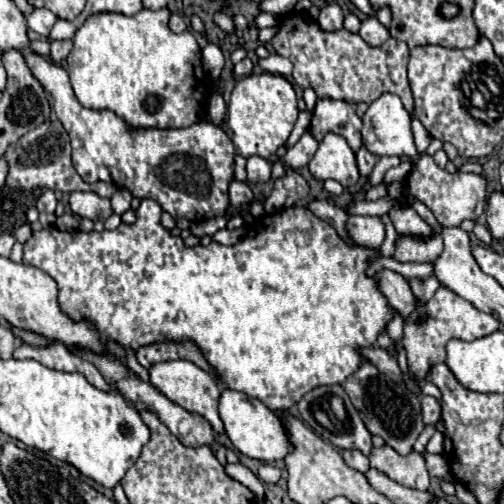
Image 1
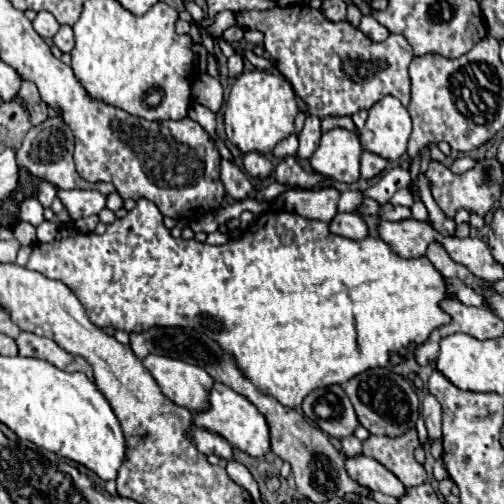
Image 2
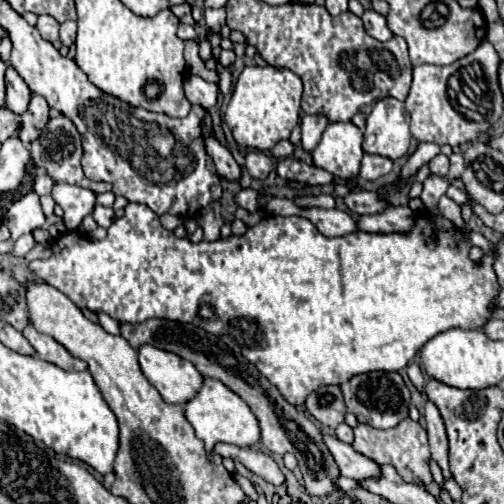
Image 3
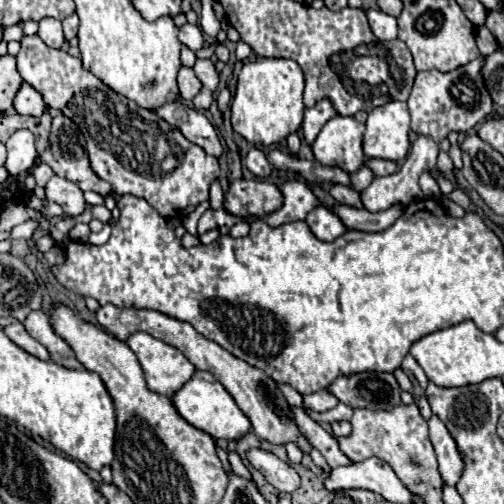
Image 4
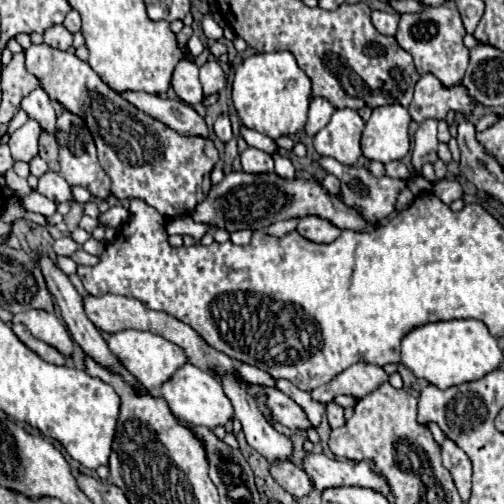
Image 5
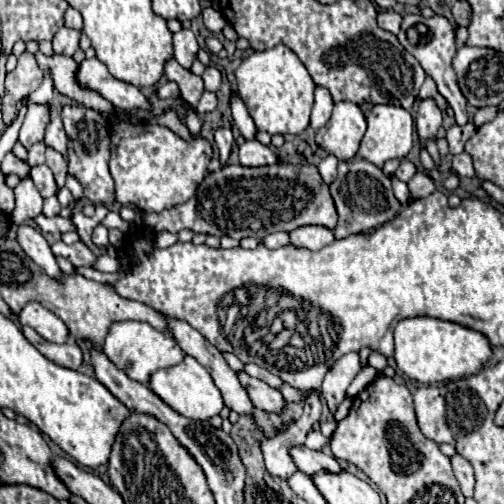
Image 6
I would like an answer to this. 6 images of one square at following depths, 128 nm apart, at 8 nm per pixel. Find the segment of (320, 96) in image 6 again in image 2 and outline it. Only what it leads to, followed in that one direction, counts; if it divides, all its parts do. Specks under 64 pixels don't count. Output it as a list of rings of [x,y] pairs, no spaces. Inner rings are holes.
[[[308,116],[306,124],[302,128],[302,132],[298,134],[300,138],[300,146],[298,146],[298,156],[300,158],[310,158],[312,152],[318,148],[322,136],[322,128],[320,128],[320,118],[316,116]]]

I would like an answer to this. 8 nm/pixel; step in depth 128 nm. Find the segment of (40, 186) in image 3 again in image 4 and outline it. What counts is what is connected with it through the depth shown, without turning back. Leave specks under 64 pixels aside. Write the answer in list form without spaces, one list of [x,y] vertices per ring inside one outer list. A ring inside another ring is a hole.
[[[38,162],[38,164],[34,166],[34,170],[32,170],[32,176],[36,178],[36,184],[38,184],[38,186],[44,186],[44,184],[54,176],[54,172],[52,172],[52,168],[50,168],[46,162]]]

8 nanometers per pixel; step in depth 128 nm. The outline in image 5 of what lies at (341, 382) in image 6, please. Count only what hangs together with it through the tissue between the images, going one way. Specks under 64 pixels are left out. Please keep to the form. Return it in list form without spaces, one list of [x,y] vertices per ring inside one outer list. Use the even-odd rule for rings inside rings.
[[[334,400],[328,402],[328,406],[326,406],[326,416],[328,416],[328,422],[330,422],[332,428],[344,424],[344,408],[338,406]]]

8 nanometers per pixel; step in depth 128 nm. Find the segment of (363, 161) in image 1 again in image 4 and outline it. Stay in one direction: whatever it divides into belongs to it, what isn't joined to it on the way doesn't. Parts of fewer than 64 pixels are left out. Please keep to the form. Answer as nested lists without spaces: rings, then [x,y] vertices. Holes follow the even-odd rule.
[[[366,160],[366,164],[372,168],[374,176],[390,176],[396,172],[396,162],[390,162],[390,160]]]

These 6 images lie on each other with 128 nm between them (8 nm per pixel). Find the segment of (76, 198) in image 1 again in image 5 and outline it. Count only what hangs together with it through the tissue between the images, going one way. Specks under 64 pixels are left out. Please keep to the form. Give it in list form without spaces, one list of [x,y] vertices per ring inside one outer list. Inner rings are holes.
[[[48,170],[46,174],[42,174],[38,178],[38,188],[36,192],[44,194],[46,198],[54,200],[56,204],[64,202],[64,200],[72,200],[72,192],[70,192],[70,184],[56,172]]]

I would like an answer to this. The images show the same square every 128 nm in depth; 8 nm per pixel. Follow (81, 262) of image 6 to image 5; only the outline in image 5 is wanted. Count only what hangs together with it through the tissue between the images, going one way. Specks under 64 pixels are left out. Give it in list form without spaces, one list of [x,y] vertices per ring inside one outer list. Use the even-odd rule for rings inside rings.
[[[58,238],[54,242],[54,252],[58,256],[72,256],[80,246],[72,238]]]

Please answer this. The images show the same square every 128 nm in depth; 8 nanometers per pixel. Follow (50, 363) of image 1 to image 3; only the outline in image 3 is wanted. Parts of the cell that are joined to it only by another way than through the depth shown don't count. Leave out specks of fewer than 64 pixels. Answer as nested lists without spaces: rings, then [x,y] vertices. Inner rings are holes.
[[[28,324],[22,334],[36,348],[38,358],[42,358],[46,362],[52,362],[52,364],[56,364],[56,366],[60,366],[64,370],[86,370],[88,368],[82,360],[74,358],[62,344],[58,344],[52,336],[46,336],[46,334],[38,332],[34,328],[34,324]]]

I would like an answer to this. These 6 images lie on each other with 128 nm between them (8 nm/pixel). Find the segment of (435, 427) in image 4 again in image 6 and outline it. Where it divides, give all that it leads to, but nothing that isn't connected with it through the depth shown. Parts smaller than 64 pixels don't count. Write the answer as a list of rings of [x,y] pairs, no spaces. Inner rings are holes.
[[[456,454],[452,458],[452,468],[454,468],[454,474],[460,482],[460,488],[462,488],[462,494],[466,498],[472,498],[474,496],[474,468],[468,460],[464,460],[460,454]]]

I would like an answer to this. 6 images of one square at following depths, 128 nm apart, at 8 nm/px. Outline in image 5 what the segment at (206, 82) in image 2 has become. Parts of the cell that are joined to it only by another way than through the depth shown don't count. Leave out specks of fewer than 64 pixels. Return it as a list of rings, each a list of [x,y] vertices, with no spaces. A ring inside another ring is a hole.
[[[180,60],[172,74],[172,88],[178,94],[178,98],[184,100],[186,104],[190,106],[200,104],[204,98],[204,92],[198,78],[198,66],[194,62]]]

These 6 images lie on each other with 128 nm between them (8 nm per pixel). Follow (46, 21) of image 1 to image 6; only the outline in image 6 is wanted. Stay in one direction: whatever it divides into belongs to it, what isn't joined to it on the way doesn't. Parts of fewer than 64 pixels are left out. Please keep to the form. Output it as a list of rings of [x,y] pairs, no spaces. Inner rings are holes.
[[[60,28],[52,40],[54,44],[54,54],[62,54],[62,56],[74,56],[74,52],[80,48],[80,36],[82,30],[74,30],[74,28]]]

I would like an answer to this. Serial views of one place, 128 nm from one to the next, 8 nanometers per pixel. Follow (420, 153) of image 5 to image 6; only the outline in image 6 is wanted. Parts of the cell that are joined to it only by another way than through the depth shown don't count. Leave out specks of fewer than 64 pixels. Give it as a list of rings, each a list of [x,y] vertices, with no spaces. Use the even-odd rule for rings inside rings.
[[[424,98],[418,102],[418,112],[416,112],[414,122],[416,122],[420,142],[424,146],[424,140],[434,138],[436,130],[442,126],[442,112],[440,112],[434,98]]]

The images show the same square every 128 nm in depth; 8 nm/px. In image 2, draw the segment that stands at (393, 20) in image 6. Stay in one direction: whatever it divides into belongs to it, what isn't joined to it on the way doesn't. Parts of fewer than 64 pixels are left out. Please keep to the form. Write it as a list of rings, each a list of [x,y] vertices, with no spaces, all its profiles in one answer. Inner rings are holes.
[[[372,14],[362,16],[362,22],[360,22],[358,28],[360,28],[370,40],[374,40],[374,42],[384,42],[384,40],[390,36],[390,32],[388,32]]]

